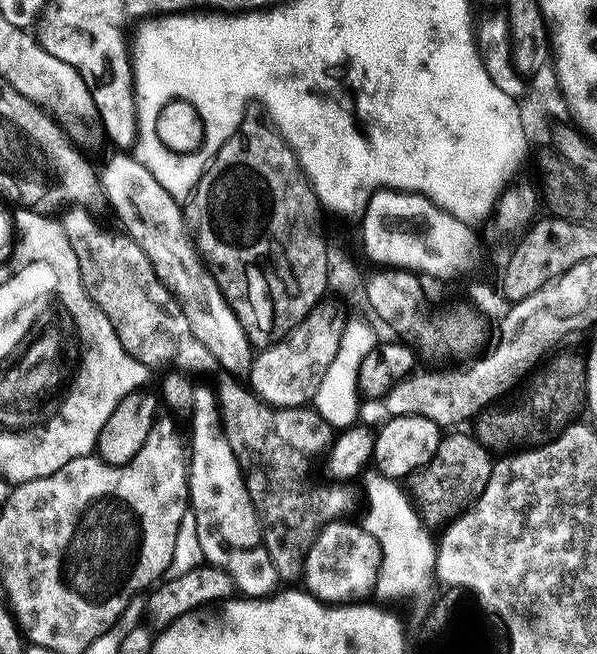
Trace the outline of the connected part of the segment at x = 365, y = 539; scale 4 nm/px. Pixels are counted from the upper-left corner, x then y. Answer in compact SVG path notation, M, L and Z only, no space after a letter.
M348 518L332 520L324 525L316 536L316 541L304 559L302 584L312 595L317 596L325 604L346 604L353 598L360 598L364 591L371 589L378 569L378 549L374 538L359 523L351 524Z

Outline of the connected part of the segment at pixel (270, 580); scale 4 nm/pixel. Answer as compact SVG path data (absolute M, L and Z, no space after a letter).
M208 386L194 387L194 402L190 419L192 419L192 440L190 436L190 456L188 462L188 503L190 511L194 514L194 522L198 522L198 542L202 546L205 561L213 568L221 568L230 574L233 585L240 588L245 597L263 598L271 596L277 591L278 577L274 570L274 562L270 562L270 554L264 549L262 543L262 525L260 517L256 514L256 507L248 493L244 481L244 472L237 465L236 458L230 458L230 442L226 438L220 423L220 406L216 403L215 391Z

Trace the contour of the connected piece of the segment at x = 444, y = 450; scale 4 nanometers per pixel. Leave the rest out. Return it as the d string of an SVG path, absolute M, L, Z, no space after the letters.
M452 430L441 439L436 457L419 472L410 477L410 496L419 514L429 525L447 525L456 519L476 497L486 490L486 482L492 473L494 456L491 451L464 430Z

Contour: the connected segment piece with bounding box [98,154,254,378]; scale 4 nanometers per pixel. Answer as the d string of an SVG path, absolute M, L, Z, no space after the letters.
M116 154L99 173L99 187L102 196L108 199L110 207L120 218L123 231L142 250L157 272L168 270L174 286L171 287L173 299L180 301L182 314L186 314L186 322L190 322L190 330L194 330L194 338L214 354L217 365L227 375L244 378L252 371L254 345L248 339L242 322L234 314L234 310L226 302L218 282L208 271L208 265L197 252L190 225L186 219L185 209L181 201L176 200L158 183L158 178L142 166L132 154Z

